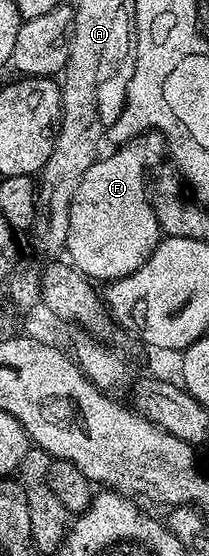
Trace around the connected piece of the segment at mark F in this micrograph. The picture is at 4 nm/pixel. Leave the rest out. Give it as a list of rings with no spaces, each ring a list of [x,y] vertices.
[[[146,131],[117,147],[120,147],[117,151],[97,158],[96,163],[90,165],[90,169],[86,169],[86,177],[82,177],[82,181],[78,184],[78,193],[74,193],[74,201],[70,201],[66,255],[69,255],[67,258],[71,266],[93,281],[99,279],[111,281],[134,273],[139,267],[146,265],[146,261],[154,253],[162,238],[158,217],[152,209],[150,187],[146,182],[146,176],[149,174],[148,167],[155,168],[161,162],[159,159],[165,158],[166,140],[159,131]]]

